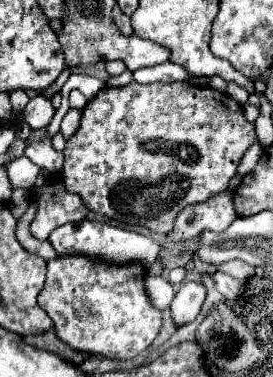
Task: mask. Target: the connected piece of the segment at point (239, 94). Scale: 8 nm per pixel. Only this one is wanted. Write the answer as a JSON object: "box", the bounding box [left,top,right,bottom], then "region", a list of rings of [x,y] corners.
{"box":[226,83,248,105],"region":[[[228,83],[228,91],[226,91],[234,101],[238,101],[240,105],[246,105],[246,101],[248,101],[248,93],[246,93],[246,89],[242,89],[240,85],[236,85],[236,83]]]}

